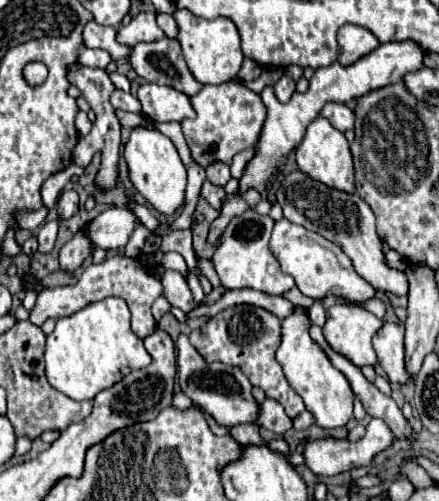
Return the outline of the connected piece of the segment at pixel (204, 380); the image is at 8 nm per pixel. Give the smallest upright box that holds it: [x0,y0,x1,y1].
[175,335,257,427]

